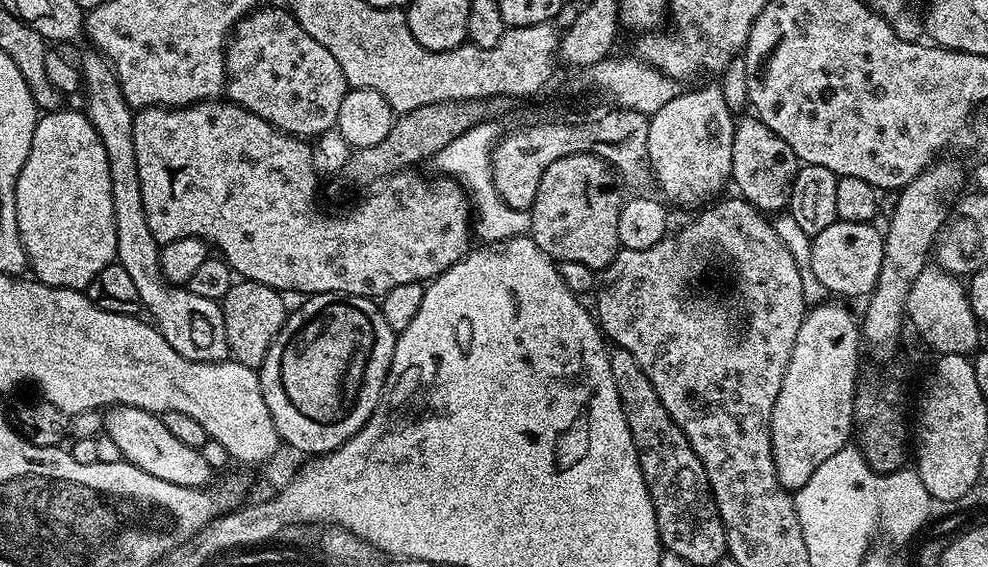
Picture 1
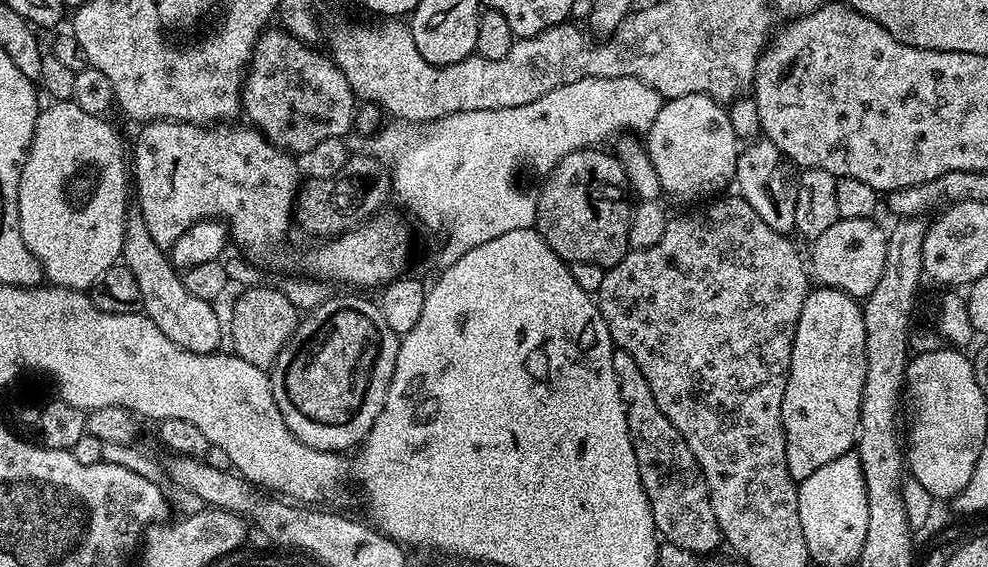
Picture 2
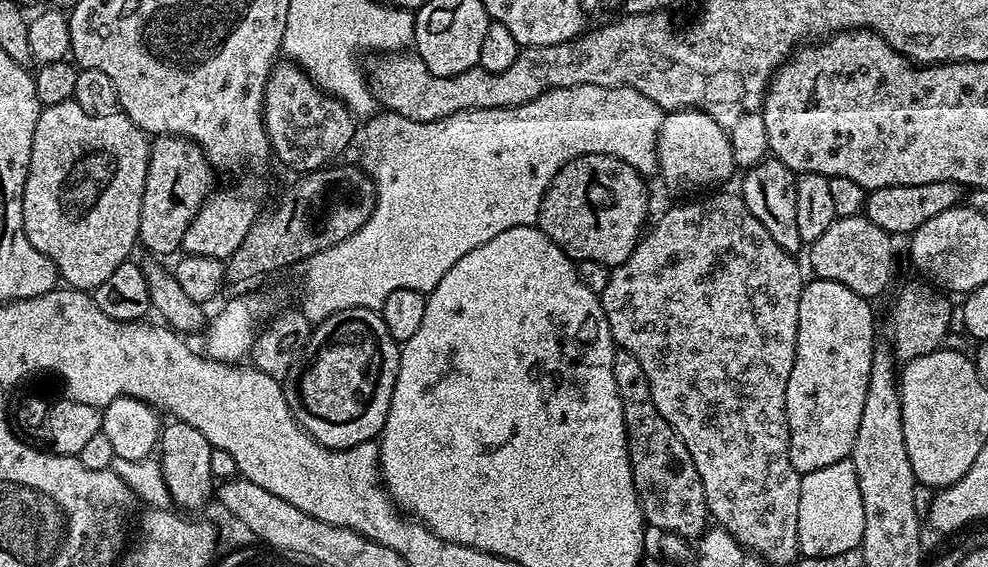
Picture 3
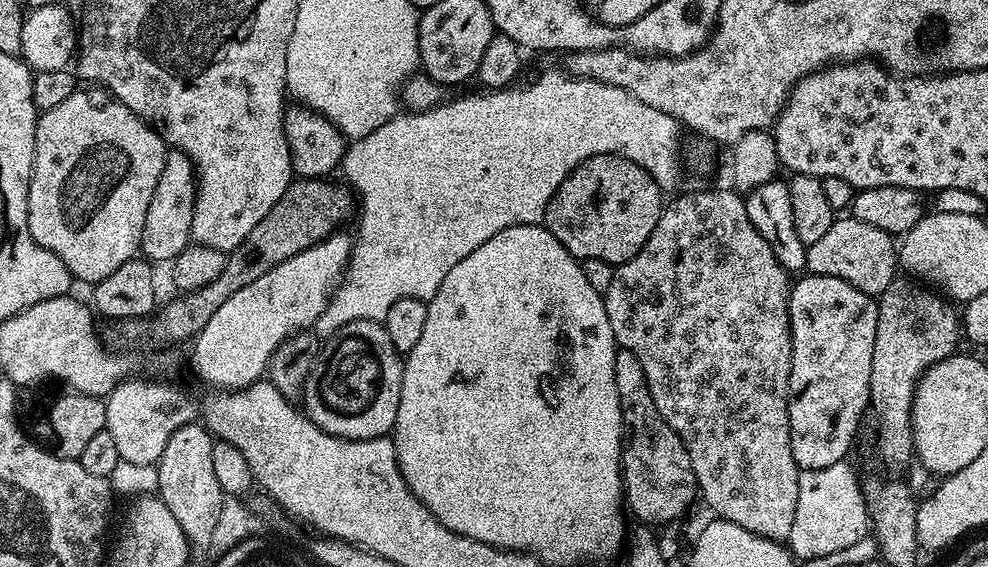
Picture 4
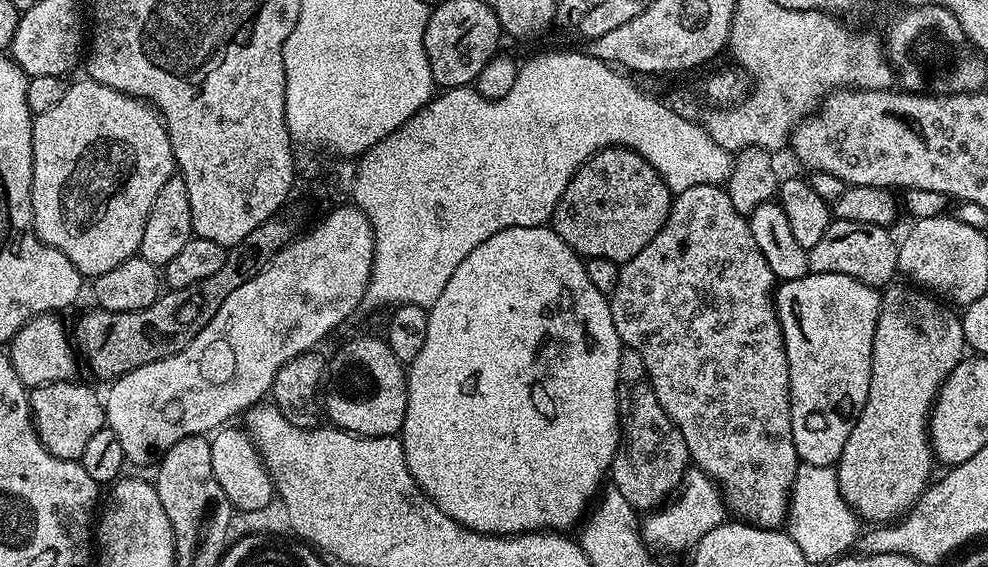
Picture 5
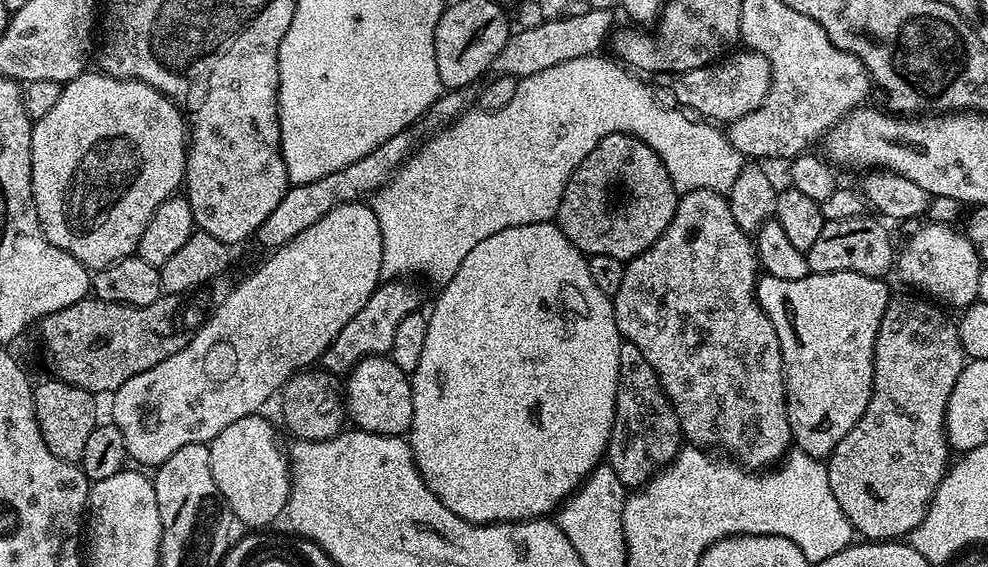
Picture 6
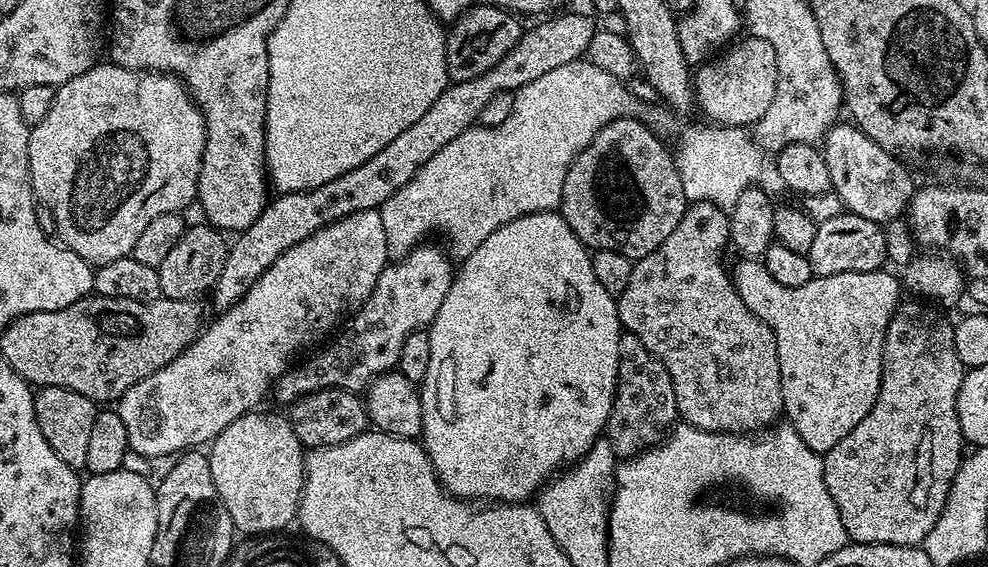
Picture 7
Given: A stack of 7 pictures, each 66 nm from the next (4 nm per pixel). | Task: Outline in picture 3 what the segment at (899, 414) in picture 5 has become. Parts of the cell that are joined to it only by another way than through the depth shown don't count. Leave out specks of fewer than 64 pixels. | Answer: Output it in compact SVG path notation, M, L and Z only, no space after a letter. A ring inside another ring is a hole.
M915 279L901 286L892 304L892 313L888 316L888 328L892 331L890 347L900 362L935 352L947 341L944 339L952 328L952 320L954 324L954 308L952 312L952 304L948 301L951 299L941 289L923 279Z

